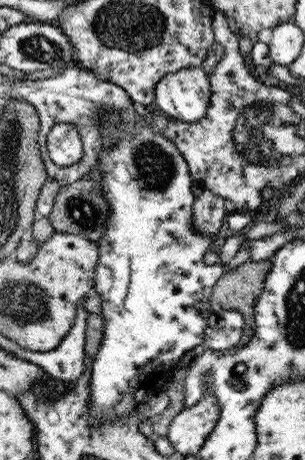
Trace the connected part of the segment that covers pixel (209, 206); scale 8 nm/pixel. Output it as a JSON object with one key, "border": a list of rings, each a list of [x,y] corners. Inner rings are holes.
{"border":[[[202,190],[195,201],[195,230],[198,234],[215,234],[223,231],[227,216],[226,200],[210,190]]]}

